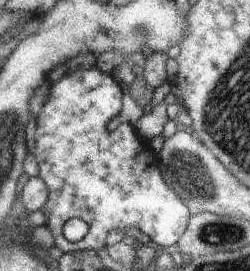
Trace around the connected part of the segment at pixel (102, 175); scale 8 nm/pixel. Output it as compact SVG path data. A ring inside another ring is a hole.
M96 66L77 68L68 72L59 81L51 83L49 97L35 118L35 145L33 154L39 165L38 177L47 185L47 203L43 205L45 224L51 231L52 244L63 251L73 253L83 250L98 251L106 246L111 229L125 232L126 228L137 228L152 240L157 249L179 242L186 234L190 222L190 207L185 197L173 187L167 187L161 179L159 159L149 151L149 143L143 143L135 129L127 123L111 127L121 111L123 93L111 73L102 72ZM71 218L81 218L89 226L89 233L78 243L70 243L63 236L63 226Z

